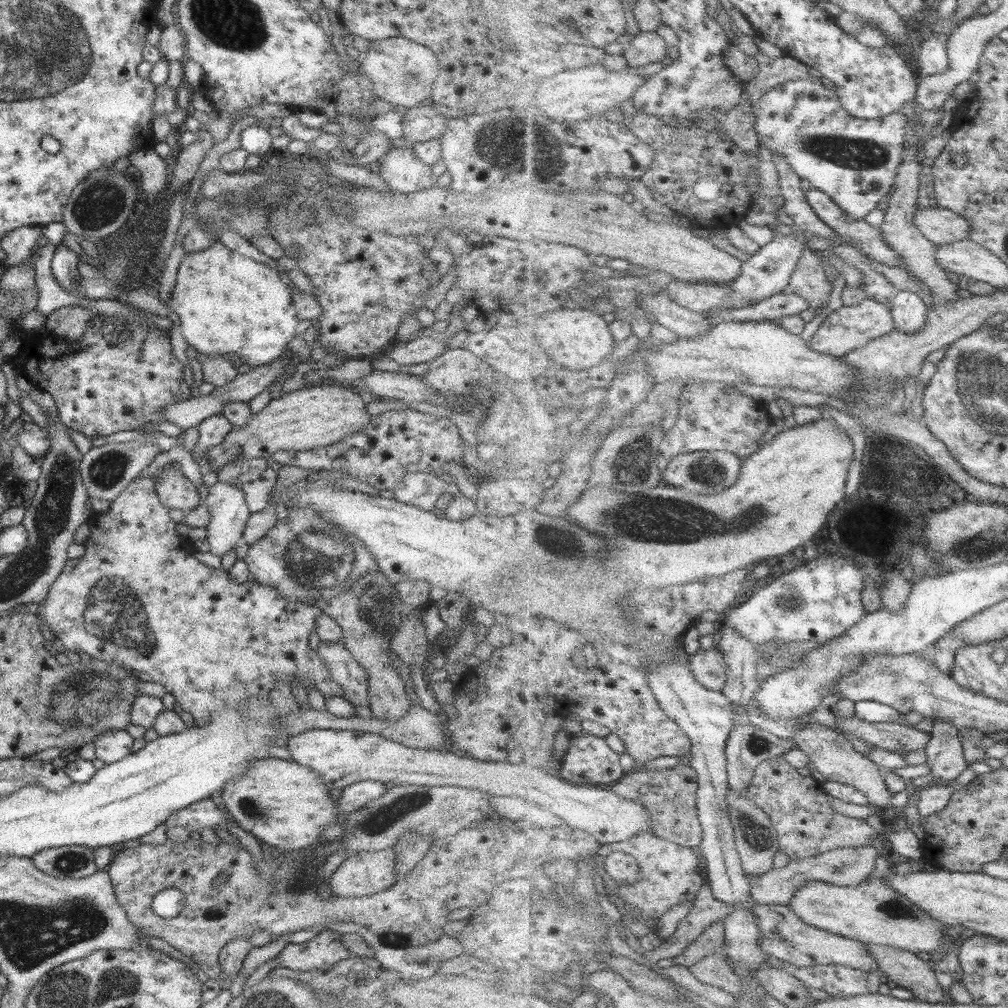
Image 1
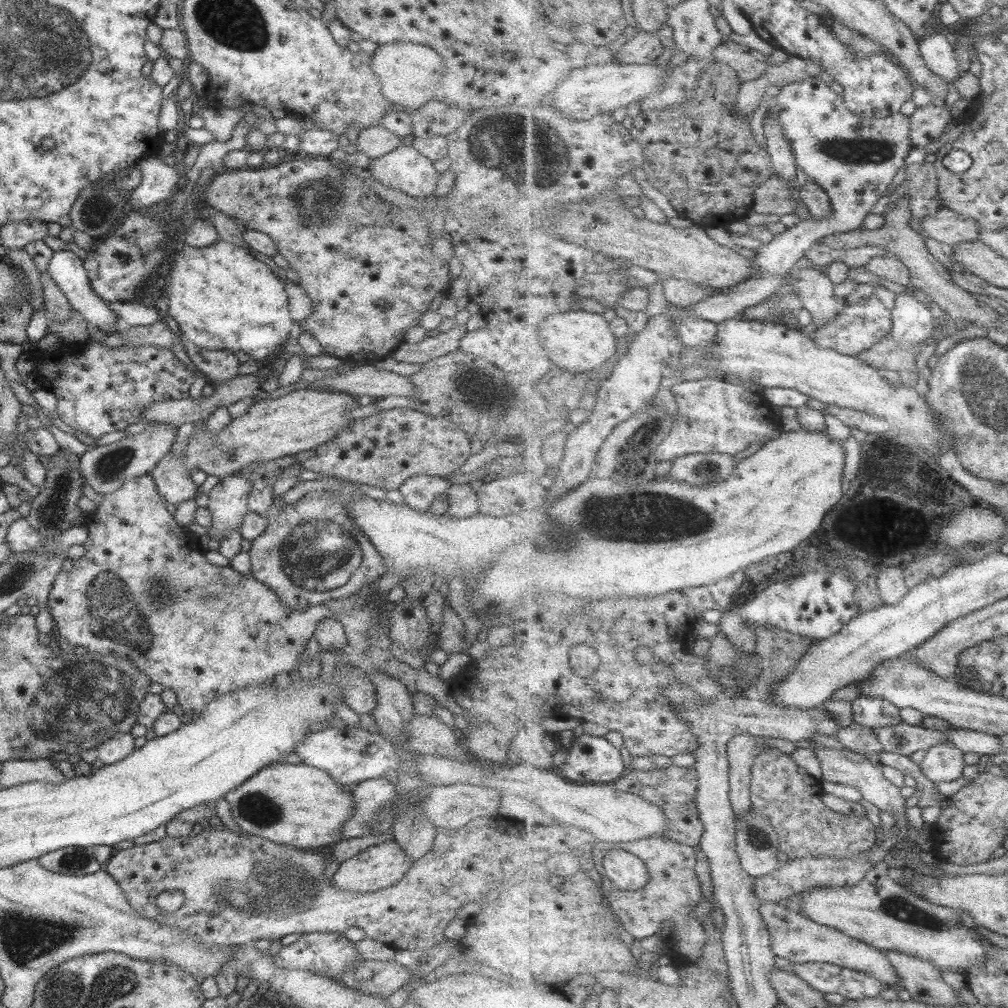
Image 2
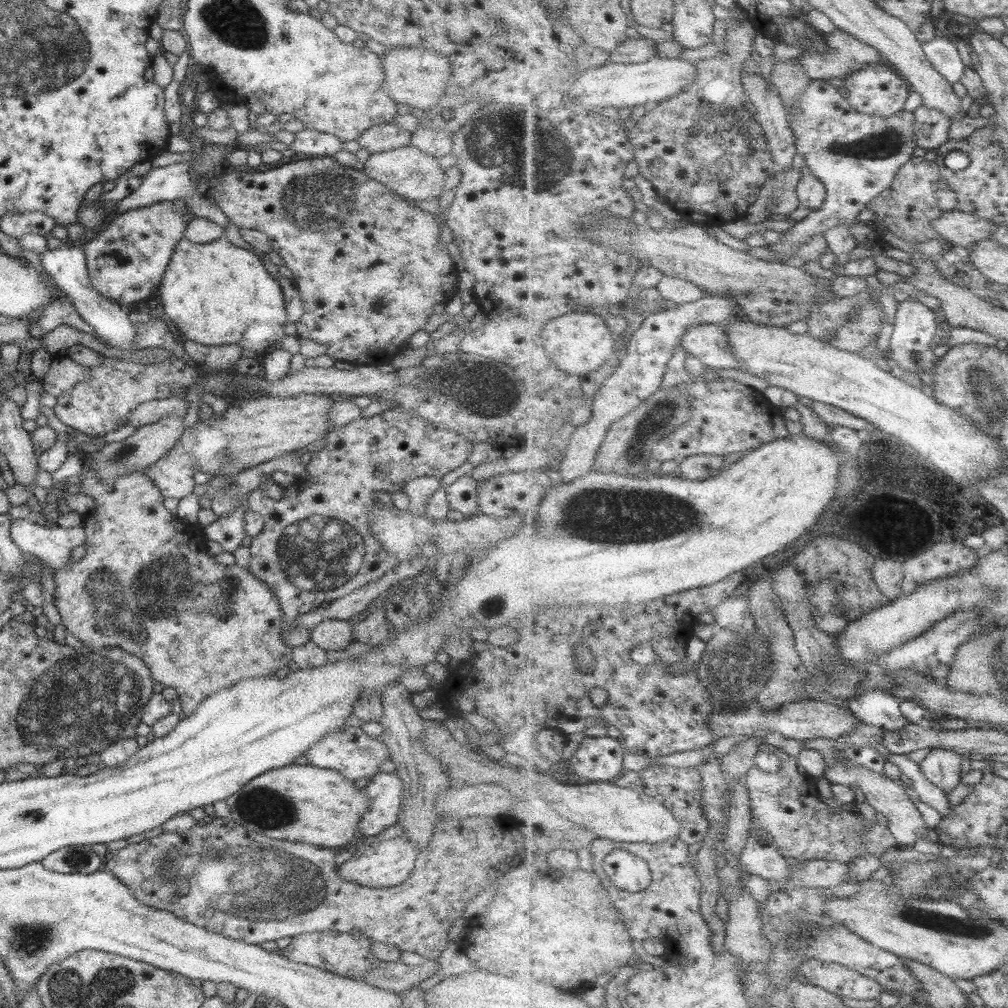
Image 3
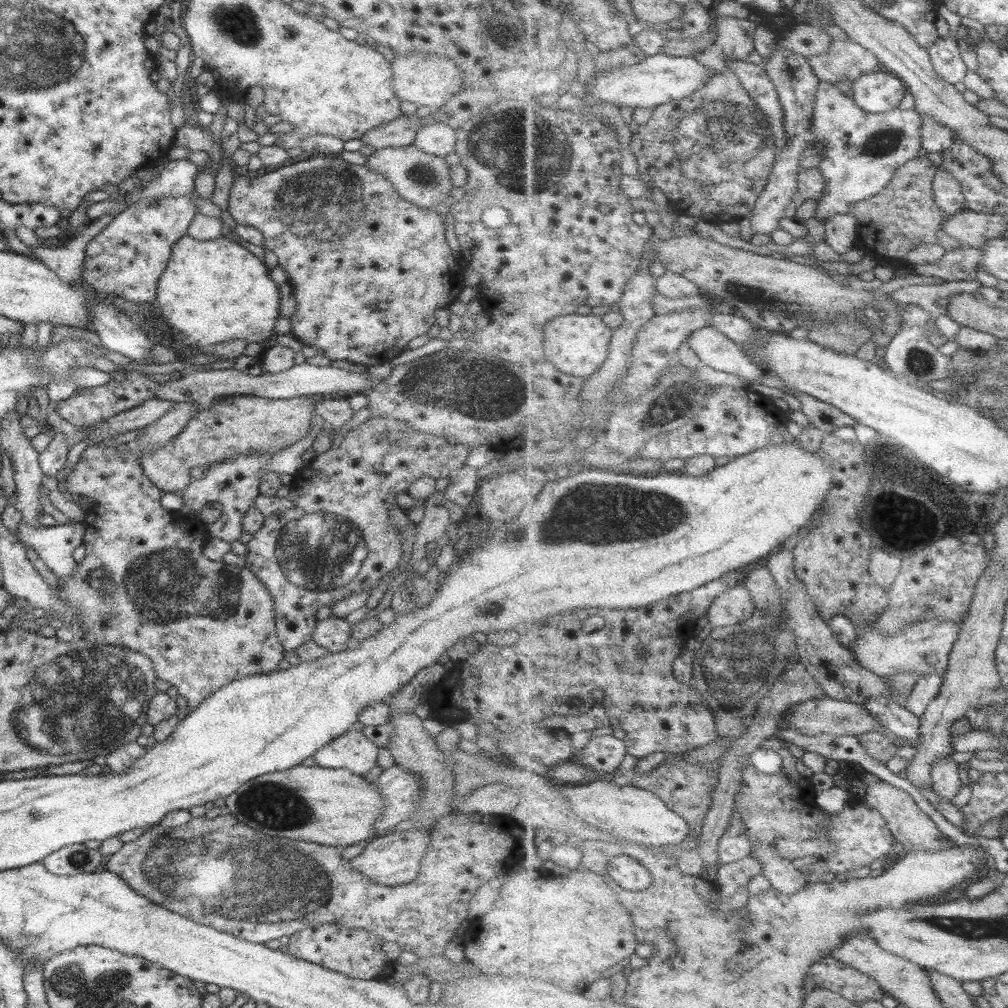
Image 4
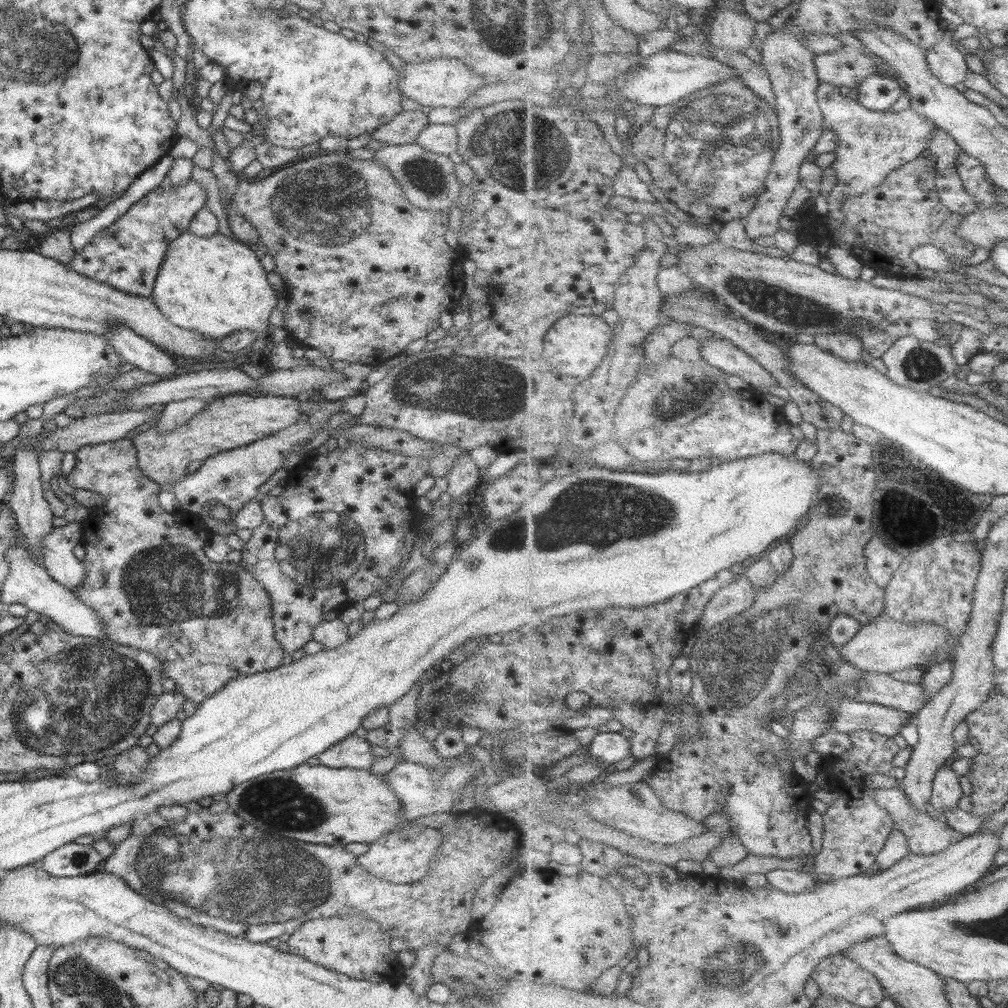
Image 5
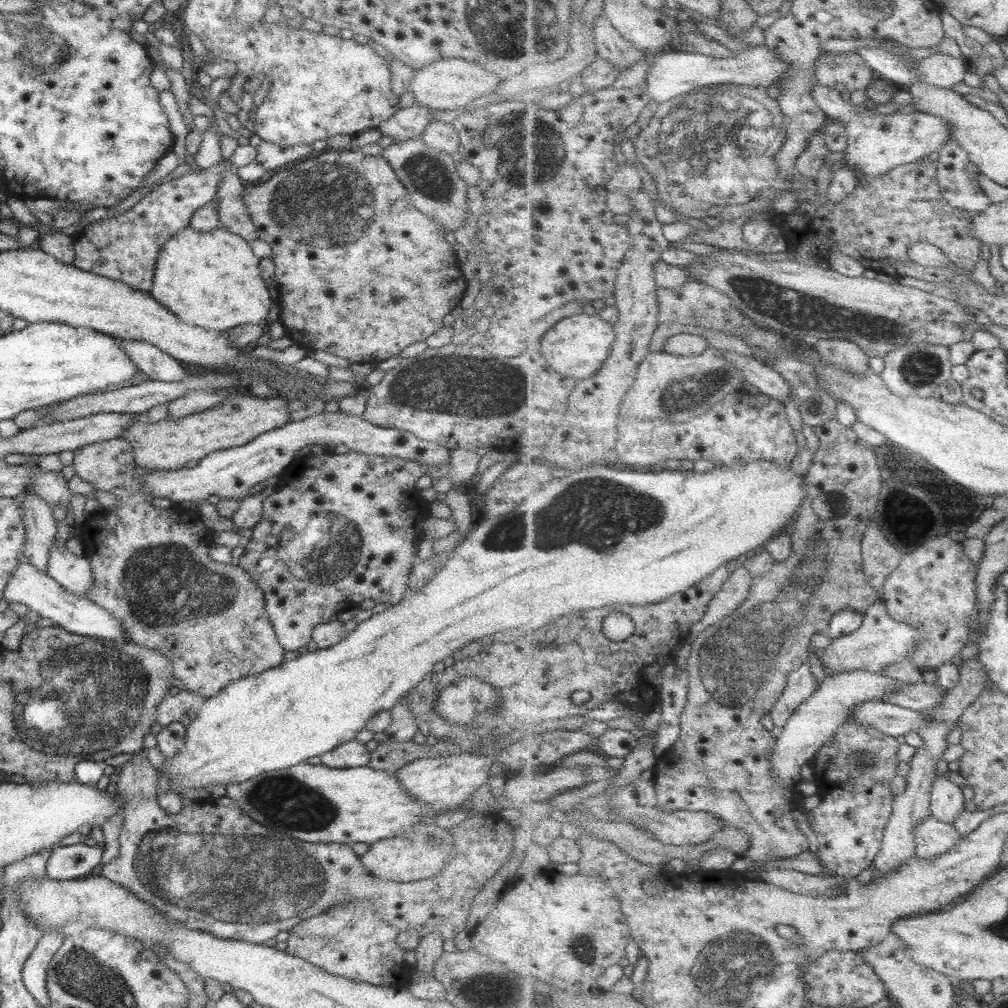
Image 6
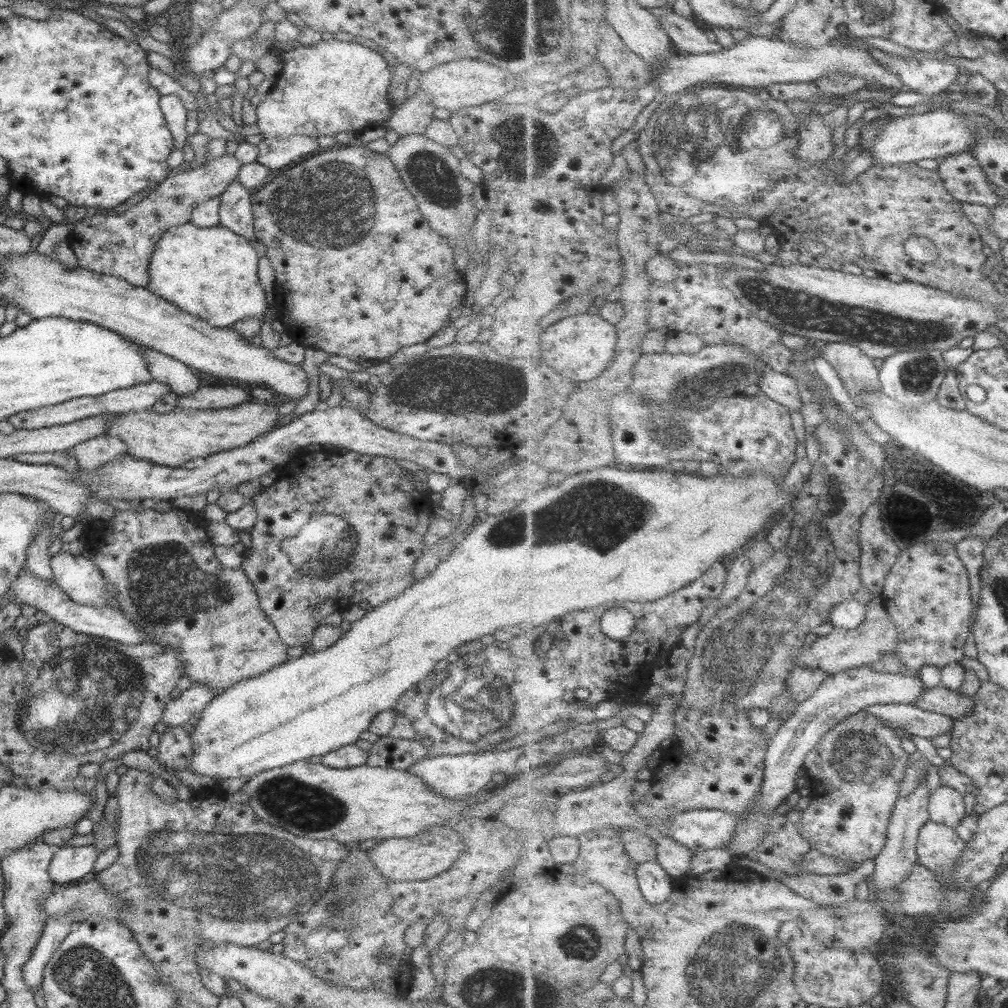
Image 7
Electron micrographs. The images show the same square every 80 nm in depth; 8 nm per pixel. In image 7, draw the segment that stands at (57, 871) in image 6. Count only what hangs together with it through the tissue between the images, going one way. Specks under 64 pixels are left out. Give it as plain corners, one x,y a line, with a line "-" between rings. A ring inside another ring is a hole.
93,845
58,847
51,854
47,873
53,884
65,884
93,872
98,850

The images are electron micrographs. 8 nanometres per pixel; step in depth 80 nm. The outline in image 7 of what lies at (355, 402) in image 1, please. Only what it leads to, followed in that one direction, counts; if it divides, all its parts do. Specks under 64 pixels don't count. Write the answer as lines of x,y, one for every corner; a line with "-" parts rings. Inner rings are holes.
253,399
221,410
183,410
175,408
168,414
155,414
152,410
117,413
109,416
107,435
125,443
129,457
147,463
176,468
185,462
200,462
211,454
250,444
255,438
274,429
280,416
272,402
257,404

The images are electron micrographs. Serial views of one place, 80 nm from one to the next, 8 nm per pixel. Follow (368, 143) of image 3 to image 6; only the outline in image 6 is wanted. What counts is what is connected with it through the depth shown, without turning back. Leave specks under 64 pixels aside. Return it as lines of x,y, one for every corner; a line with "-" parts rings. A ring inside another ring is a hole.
416,101
411,107
401,108
385,122
378,124
376,130
381,136
388,136
393,143
419,137
427,123
430,122
432,111

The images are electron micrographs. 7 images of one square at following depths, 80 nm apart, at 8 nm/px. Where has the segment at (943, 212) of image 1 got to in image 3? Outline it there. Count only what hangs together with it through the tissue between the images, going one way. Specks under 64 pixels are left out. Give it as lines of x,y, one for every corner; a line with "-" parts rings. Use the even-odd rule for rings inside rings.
957,209
945,211
932,222
932,227
951,245
961,247
991,239
995,232
995,225
990,220

